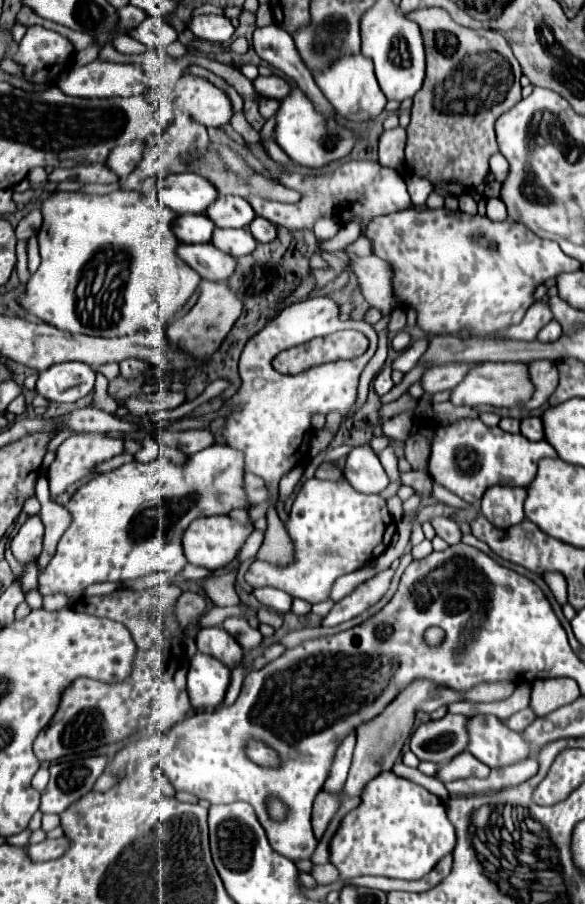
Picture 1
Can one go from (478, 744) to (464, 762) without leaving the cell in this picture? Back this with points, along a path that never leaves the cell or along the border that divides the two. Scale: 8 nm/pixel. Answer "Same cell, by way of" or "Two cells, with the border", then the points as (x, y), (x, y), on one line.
Two cells, with the border (466, 750), (473, 757), (476, 757), (488, 766)

